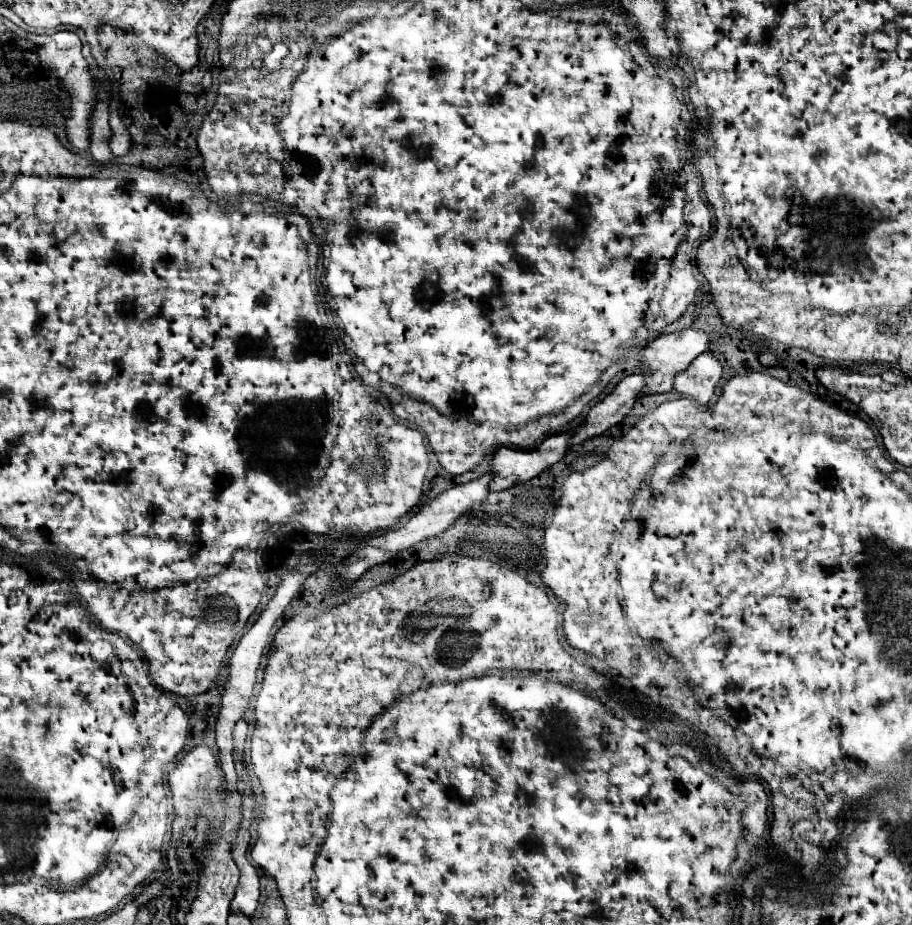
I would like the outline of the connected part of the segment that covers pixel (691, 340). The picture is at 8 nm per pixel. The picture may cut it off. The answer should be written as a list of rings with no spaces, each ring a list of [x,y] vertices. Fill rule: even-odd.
[[[693,327],[661,335],[653,343],[649,343],[643,349],[643,363],[649,367],[649,369],[645,369],[647,375],[649,375],[645,379],[645,383],[647,383],[645,391],[647,393],[667,393],[667,391],[671,391],[675,375],[679,375],[681,371],[685,371],[697,355],[701,355],[703,351],[707,351],[707,345],[709,345],[709,335],[705,331],[693,329]]]

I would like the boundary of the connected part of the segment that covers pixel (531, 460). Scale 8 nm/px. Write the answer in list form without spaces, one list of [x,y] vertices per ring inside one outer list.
[[[573,431],[557,433],[547,437],[537,449],[533,451],[517,451],[501,447],[493,457],[493,471],[495,479],[491,483],[491,489],[509,489],[513,485],[525,483],[557,461],[563,459],[563,455],[569,449],[569,439],[573,437]]]

